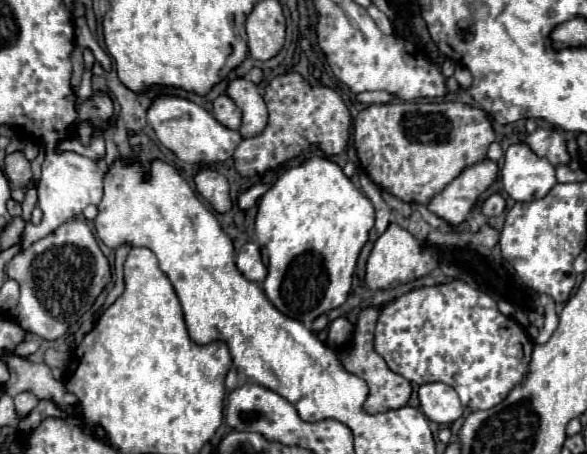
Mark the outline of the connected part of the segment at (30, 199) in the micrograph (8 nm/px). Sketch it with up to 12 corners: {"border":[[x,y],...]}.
{"border":[[29,187],[23,199],[25,221],[31,219],[31,211],[37,205],[37,189]]}

